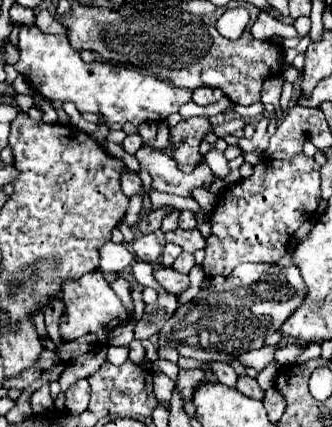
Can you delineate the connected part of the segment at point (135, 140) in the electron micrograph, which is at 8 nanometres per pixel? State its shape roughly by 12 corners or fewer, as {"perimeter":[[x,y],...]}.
{"perimeter":[[127,134],[123,148],[135,154],[143,144],[141,134]]}

